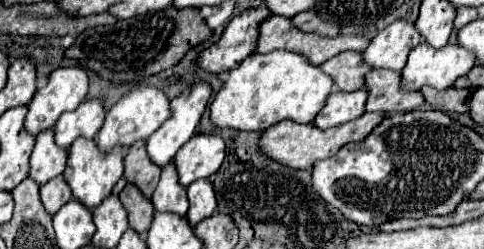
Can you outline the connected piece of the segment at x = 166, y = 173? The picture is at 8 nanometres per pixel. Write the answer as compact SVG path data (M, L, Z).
M172 163L162 169L160 183L152 195L152 205L158 213L176 213L184 217L188 211L188 197L186 197L186 189L178 183L174 171L176 169Z

